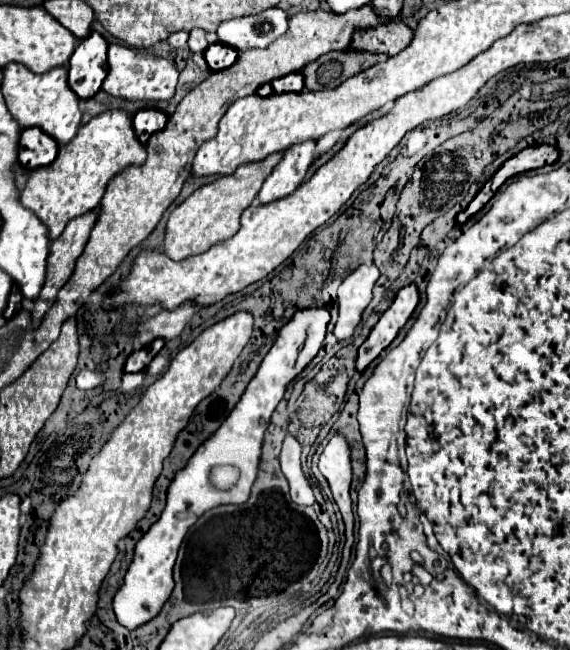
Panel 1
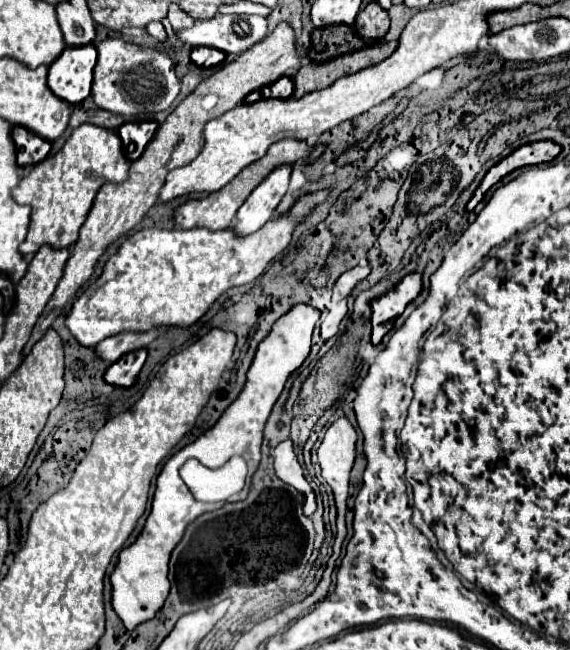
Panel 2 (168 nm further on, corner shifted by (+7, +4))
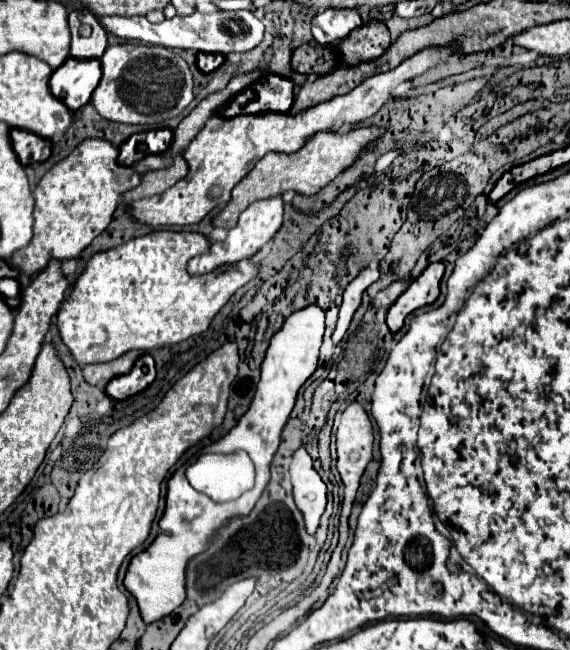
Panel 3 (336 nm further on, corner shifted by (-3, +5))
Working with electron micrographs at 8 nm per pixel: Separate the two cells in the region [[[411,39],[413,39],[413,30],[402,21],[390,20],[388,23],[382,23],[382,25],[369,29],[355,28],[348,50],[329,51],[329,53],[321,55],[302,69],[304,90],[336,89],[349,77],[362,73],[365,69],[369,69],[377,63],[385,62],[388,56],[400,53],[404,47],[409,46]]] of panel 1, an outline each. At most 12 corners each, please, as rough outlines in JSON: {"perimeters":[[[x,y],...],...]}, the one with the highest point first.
{"perimeters":[[[390,20],[355,28],[348,50],[392,56],[413,30]],[[329,51],[302,69],[304,90],[336,89],[387,59]]]}

